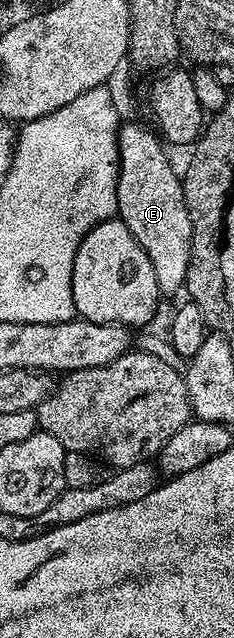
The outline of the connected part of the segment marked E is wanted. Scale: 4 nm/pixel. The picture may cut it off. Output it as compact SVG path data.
M123 122L118 129L117 218L136 237L140 249L152 261L156 285L163 296L181 292L186 285L192 249L192 221L186 208L183 180L174 172L163 140L138 123Z

